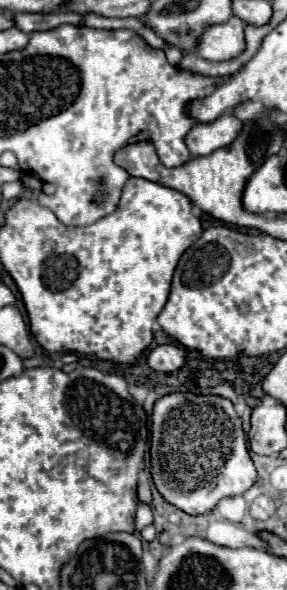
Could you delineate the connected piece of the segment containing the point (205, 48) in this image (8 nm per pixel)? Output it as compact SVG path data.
M237 16L229 18L225 24L209 26L205 36L201 36L201 44L197 54L211 62L225 62L237 58L245 50L245 22Z

